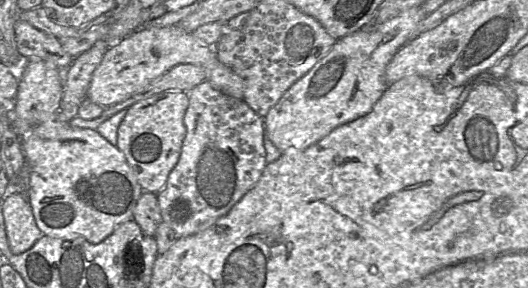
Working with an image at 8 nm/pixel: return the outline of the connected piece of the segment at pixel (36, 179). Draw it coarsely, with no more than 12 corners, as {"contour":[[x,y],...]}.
{"contour":[[56,116],[21,137],[48,236],[100,243],[143,192],[124,153]]}

